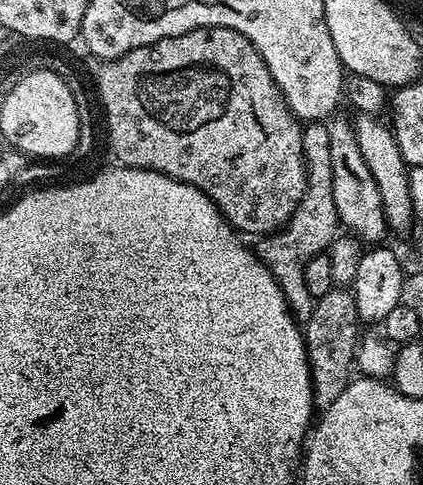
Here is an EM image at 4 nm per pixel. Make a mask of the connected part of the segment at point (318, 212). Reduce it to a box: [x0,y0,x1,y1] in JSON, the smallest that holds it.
[256,120,340,324]

